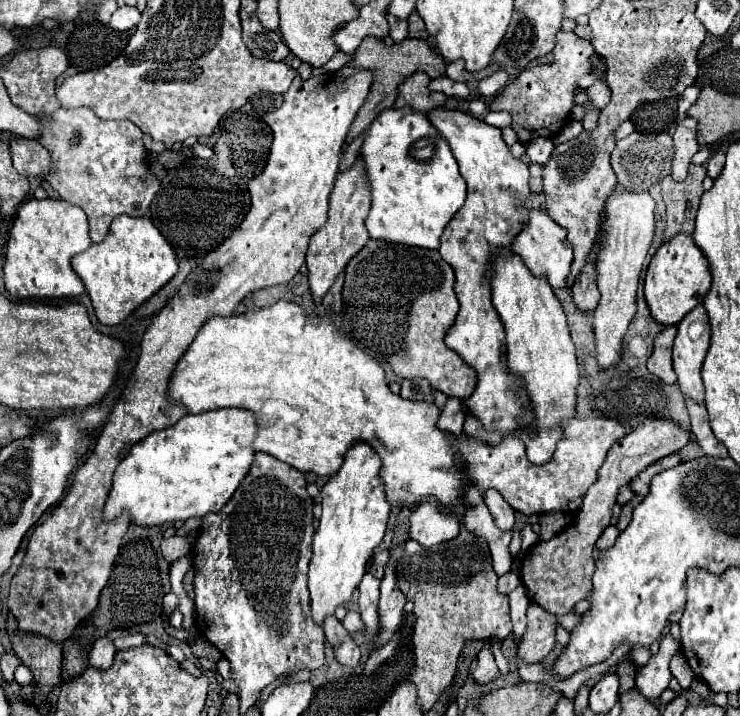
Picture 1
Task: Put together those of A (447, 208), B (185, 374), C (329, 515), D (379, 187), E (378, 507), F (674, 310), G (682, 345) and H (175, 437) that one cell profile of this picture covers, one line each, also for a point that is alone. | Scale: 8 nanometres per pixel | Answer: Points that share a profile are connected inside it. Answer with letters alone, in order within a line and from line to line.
A D
B
C E
F
G
H

